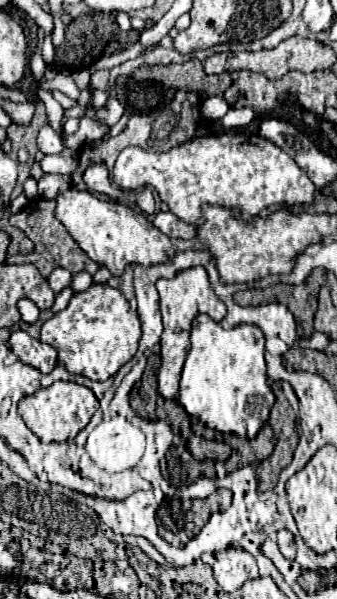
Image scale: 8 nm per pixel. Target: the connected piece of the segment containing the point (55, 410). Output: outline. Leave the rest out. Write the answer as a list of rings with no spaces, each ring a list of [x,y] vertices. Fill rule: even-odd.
[[[56,381],[50,387],[24,397],[18,403],[20,417],[32,429],[32,433],[40,437],[40,441],[70,441],[70,439],[74,439],[90,423],[96,409],[98,409],[98,399],[92,393],[92,389],[82,387],[78,383],[70,383],[70,381],[68,383]]]

